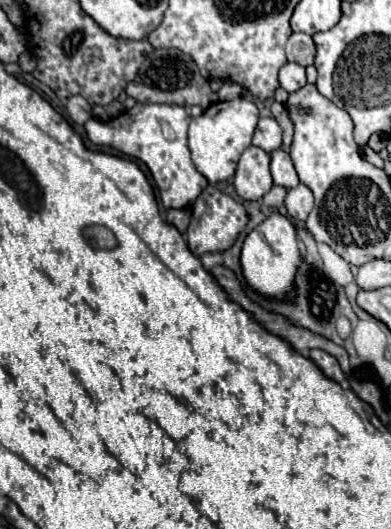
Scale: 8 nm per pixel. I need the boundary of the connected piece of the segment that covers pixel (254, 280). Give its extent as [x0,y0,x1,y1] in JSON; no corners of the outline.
[241,212,301,298]

